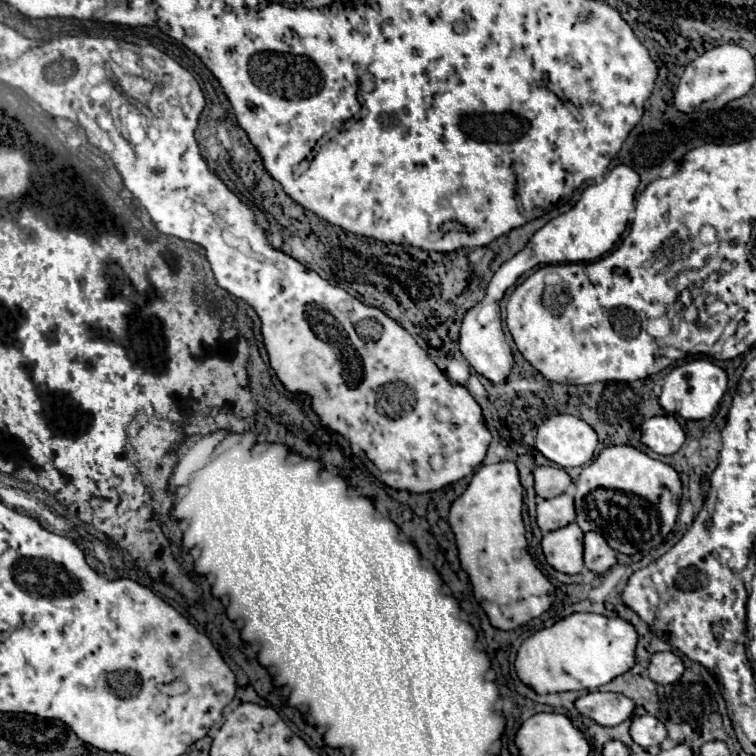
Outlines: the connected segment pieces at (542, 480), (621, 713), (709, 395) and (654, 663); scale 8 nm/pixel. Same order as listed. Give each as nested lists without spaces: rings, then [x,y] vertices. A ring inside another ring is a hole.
[[[538,466],[534,470],[534,490],[540,498],[554,498],[568,490],[572,484],[564,468],[556,466]]]
[[[588,692],[586,696],[576,698],[574,706],[582,716],[594,720],[600,726],[618,726],[634,712],[634,702],[628,702],[626,696],[614,692]]]
[[[692,360],[692,362],[684,362],[680,366],[676,366],[674,370],[668,372],[668,376],[664,378],[664,386],[660,392],[660,406],[668,412],[668,414],[678,414],[686,420],[704,420],[710,418],[712,412],[716,410],[716,406],[720,404],[724,392],[726,392],[726,372],[716,366],[710,360]]]
[[[656,652],[648,666],[648,676],[656,684],[672,684],[684,672],[682,660],[672,652]]]

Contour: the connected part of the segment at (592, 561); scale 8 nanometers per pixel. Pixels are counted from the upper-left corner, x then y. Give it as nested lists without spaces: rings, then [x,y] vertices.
[[[584,534],[584,566],[594,574],[604,574],[616,564],[616,552],[606,544],[606,540],[596,534]]]

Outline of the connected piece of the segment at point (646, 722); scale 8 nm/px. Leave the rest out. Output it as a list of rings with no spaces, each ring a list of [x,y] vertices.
[[[634,716],[630,736],[638,746],[660,746],[666,740],[666,728],[654,716]]]

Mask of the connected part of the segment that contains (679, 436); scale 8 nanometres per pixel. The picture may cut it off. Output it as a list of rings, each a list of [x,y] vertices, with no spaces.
[[[654,416],[642,424],[642,444],[662,456],[670,456],[684,444],[684,430],[672,416]]]

